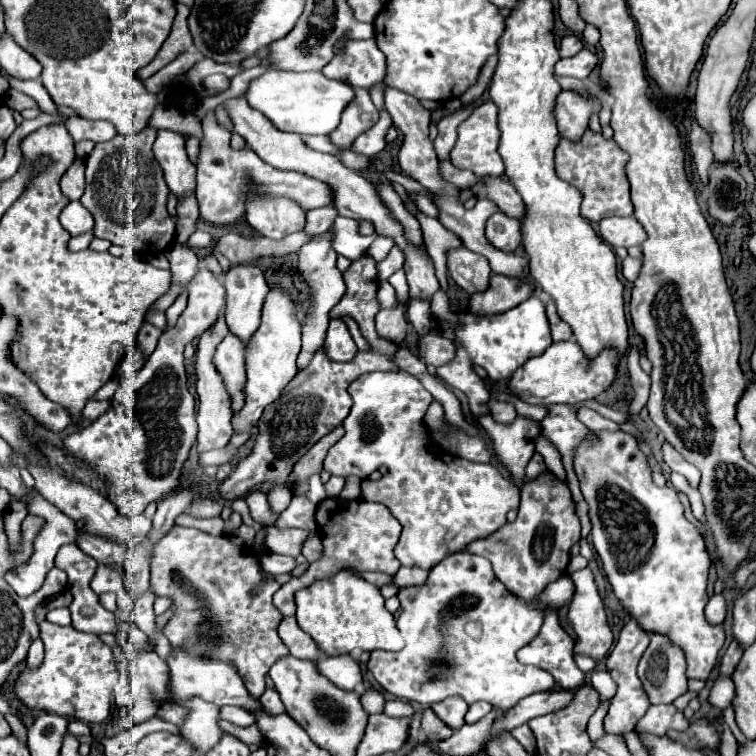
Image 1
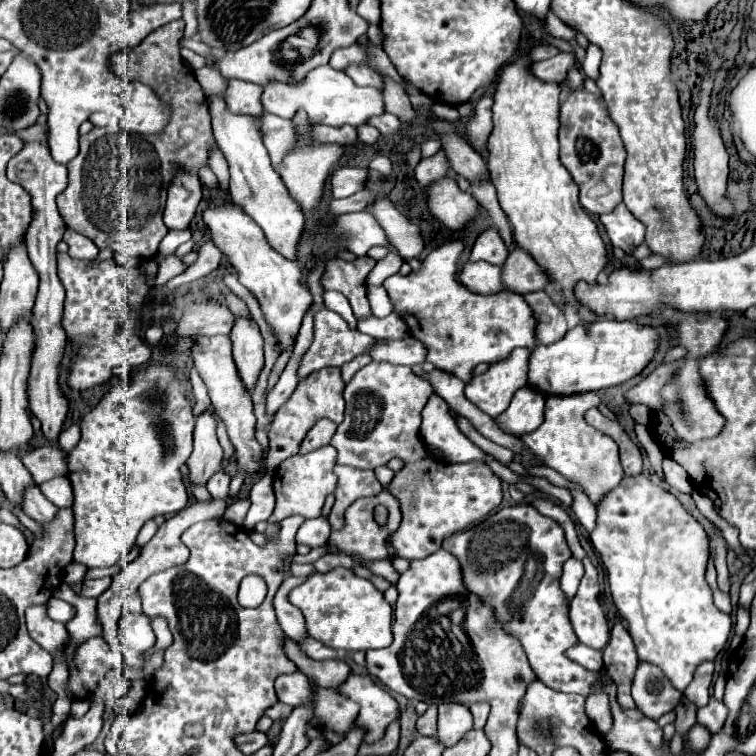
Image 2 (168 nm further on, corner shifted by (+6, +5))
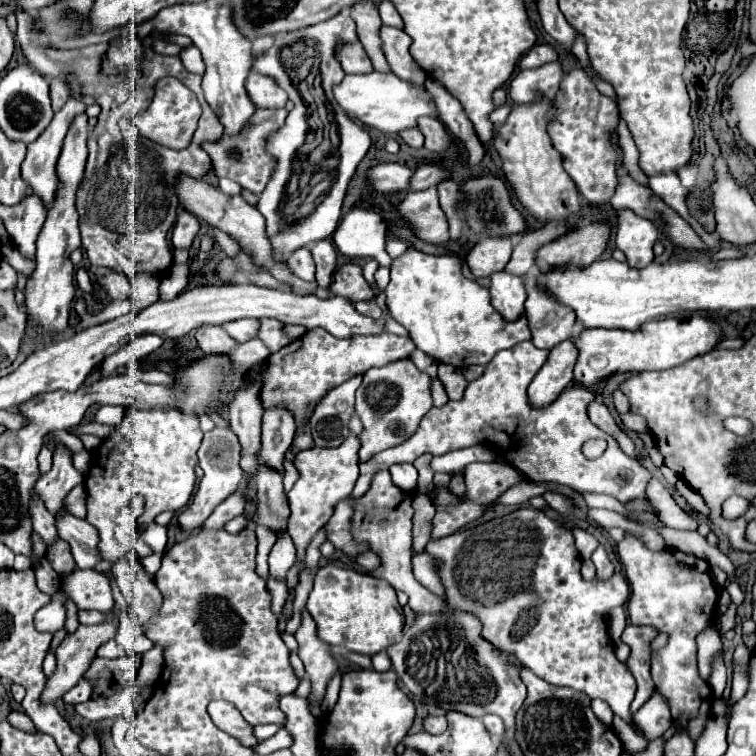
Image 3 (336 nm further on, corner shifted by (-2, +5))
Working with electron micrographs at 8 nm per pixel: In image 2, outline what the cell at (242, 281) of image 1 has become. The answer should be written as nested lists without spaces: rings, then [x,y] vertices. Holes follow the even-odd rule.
[[[236,317],[232,329],[232,353],[238,375],[246,391],[252,391],[258,383],[258,375],[264,369],[264,353],[262,353],[262,335],[254,319]]]

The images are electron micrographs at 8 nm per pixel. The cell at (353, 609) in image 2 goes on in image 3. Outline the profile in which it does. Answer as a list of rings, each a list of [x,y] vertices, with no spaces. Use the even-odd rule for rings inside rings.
[[[326,565],[326,567],[318,569],[306,609],[314,617],[314,621],[318,625],[318,635],[322,641],[326,641],[328,645],[342,645],[348,651],[362,653],[362,655],[376,655],[376,653],[384,651],[386,647],[394,645],[404,627],[404,613],[402,613],[402,607],[398,605],[396,591],[390,589],[390,585],[386,581],[356,573],[346,567],[336,567],[336,565]]]

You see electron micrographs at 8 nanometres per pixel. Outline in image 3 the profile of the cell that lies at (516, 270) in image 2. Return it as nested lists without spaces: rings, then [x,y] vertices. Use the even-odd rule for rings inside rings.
[[[586,225],[576,229],[574,233],[566,233],[538,249],[536,265],[540,273],[548,273],[550,269],[562,267],[586,267],[596,261],[606,249],[608,241],[606,225]]]

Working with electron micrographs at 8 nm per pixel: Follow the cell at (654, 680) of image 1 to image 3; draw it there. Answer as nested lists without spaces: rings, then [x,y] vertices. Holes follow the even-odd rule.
[[[654,691],[654,697],[650,697],[650,701],[642,709],[638,709],[638,713],[634,713],[634,723],[642,737],[646,737],[648,741],[666,733],[666,729],[672,725],[672,717],[670,707],[658,691]]]

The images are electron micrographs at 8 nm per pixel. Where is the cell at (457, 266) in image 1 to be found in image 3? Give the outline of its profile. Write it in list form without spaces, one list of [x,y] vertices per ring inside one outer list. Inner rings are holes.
[[[504,271],[492,273],[488,291],[492,297],[492,307],[498,313],[502,313],[504,319],[520,317],[526,301],[526,291],[520,277],[514,277],[512,273],[504,273]]]

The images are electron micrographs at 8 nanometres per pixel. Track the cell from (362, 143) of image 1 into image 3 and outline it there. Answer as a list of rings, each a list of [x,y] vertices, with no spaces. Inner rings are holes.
[[[256,109],[256,113],[252,115],[250,123],[244,127],[244,131],[238,137],[222,137],[218,143],[206,143],[206,151],[212,157],[212,165],[214,165],[214,173],[218,177],[228,177],[236,183],[240,183],[244,189],[250,189],[252,193],[260,195],[272,173],[274,173],[274,157],[270,157],[270,153],[266,153],[266,141],[270,137],[270,133],[276,133],[286,119],[288,111],[286,109]]]

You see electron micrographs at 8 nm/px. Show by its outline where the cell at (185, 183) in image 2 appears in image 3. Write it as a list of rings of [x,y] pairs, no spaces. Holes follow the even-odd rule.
[[[180,209],[178,213],[178,219],[176,219],[176,225],[174,225],[174,231],[172,231],[172,245],[176,249],[184,249],[184,247],[190,247],[196,233],[200,229],[200,221],[194,213],[186,211],[186,209]]]

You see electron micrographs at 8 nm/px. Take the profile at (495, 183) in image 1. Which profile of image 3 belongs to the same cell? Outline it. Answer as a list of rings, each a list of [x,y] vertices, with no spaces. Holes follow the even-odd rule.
[[[382,25],[380,37],[384,43],[382,49],[388,59],[388,65],[392,67],[392,73],[402,77],[404,81],[414,81],[414,85],[424,87],[424,81],[428,75],[418,67],[418,63],[408,53],[412,39],[402,29],[388,27],[388,25]]]

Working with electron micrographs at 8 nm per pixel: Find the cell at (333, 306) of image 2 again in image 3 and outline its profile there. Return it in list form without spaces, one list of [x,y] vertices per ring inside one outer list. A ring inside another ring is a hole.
[[[328,239],[314,243],[312,245],[312,257],[314,257],[314,263],[316,263],[316,283],[318,283],[318,287],[328,289],[330,281],[332,281],[334,267],[336,267],[334,245]]]

